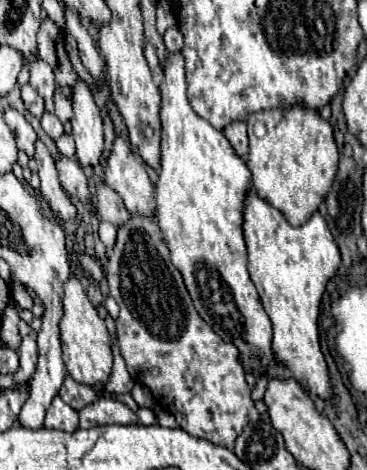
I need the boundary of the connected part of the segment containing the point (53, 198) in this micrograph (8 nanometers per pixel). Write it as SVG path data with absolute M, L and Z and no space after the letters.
M40 139L36 141L34 147L36 147L34 159L38 163L38 175L40 175L40 181L42 181L42 187L40 187L42 199L46 201L50 211L56 213L58 219L62 219L62 221L74 219L76 217L76 207L72 205L68 193L60 185L58 171L56 171L56 165L54 165L54 159L52 159L50 151L46 149L46 145Z

